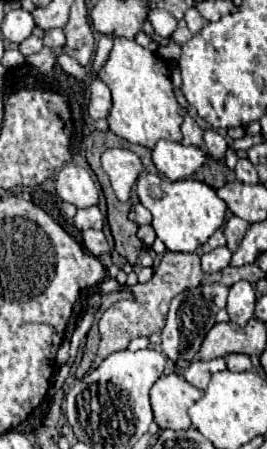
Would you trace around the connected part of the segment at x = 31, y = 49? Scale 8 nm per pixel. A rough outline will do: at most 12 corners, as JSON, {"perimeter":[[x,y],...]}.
{"perimeter":[[30,36],[18,44],[24,56],[36,54],[42,50],[42,40]]}

